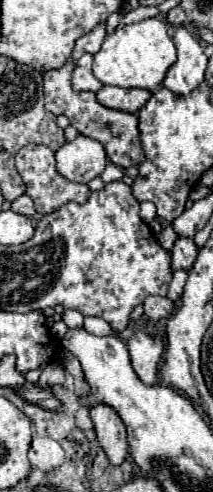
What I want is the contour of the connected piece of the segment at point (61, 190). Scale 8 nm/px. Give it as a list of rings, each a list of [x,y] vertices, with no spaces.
[[[28,144],[28,146],[20,148],[20,152],[16,154],[16,168],[18,168],[18,172],[20,172],[20,176],[26,184],[26,194],[34,200],[34,206],[36,206],[38,214],[50,214],[50,212],[58,210],[62,204],[66,204],[70,200],[84,202],[90,196],[90,188],[87,184],[70,182],[56,170],[54,152],[48,146]]]

